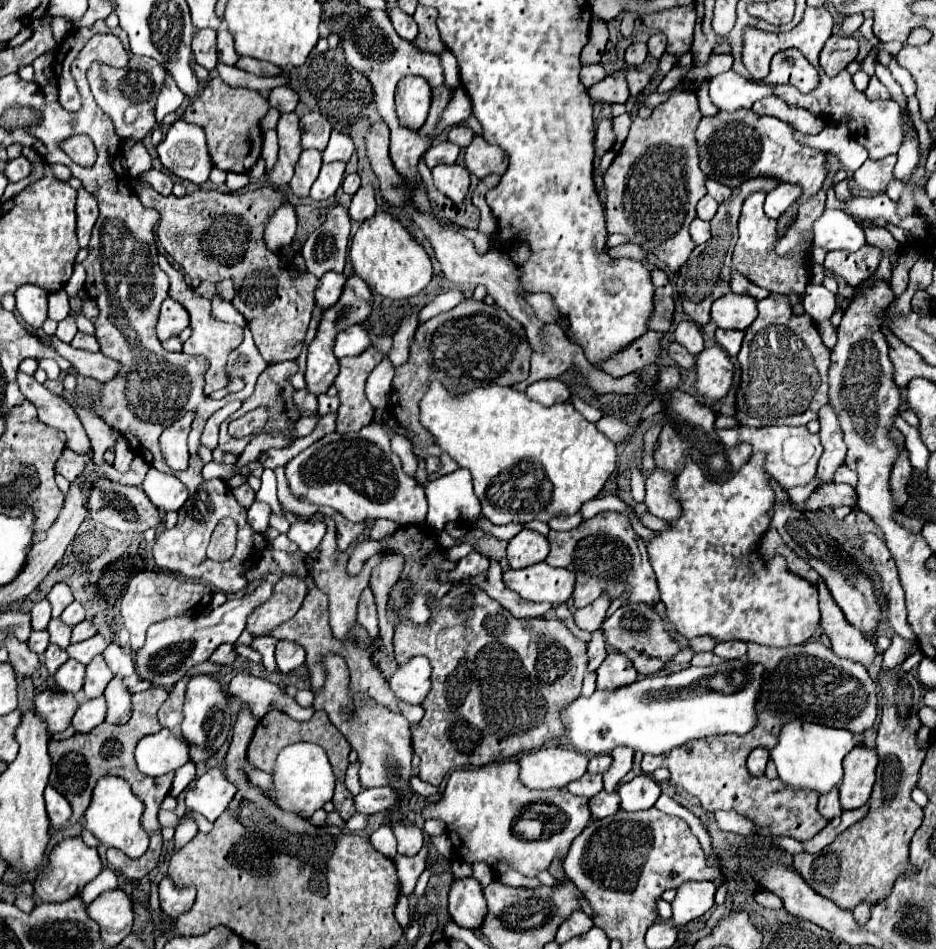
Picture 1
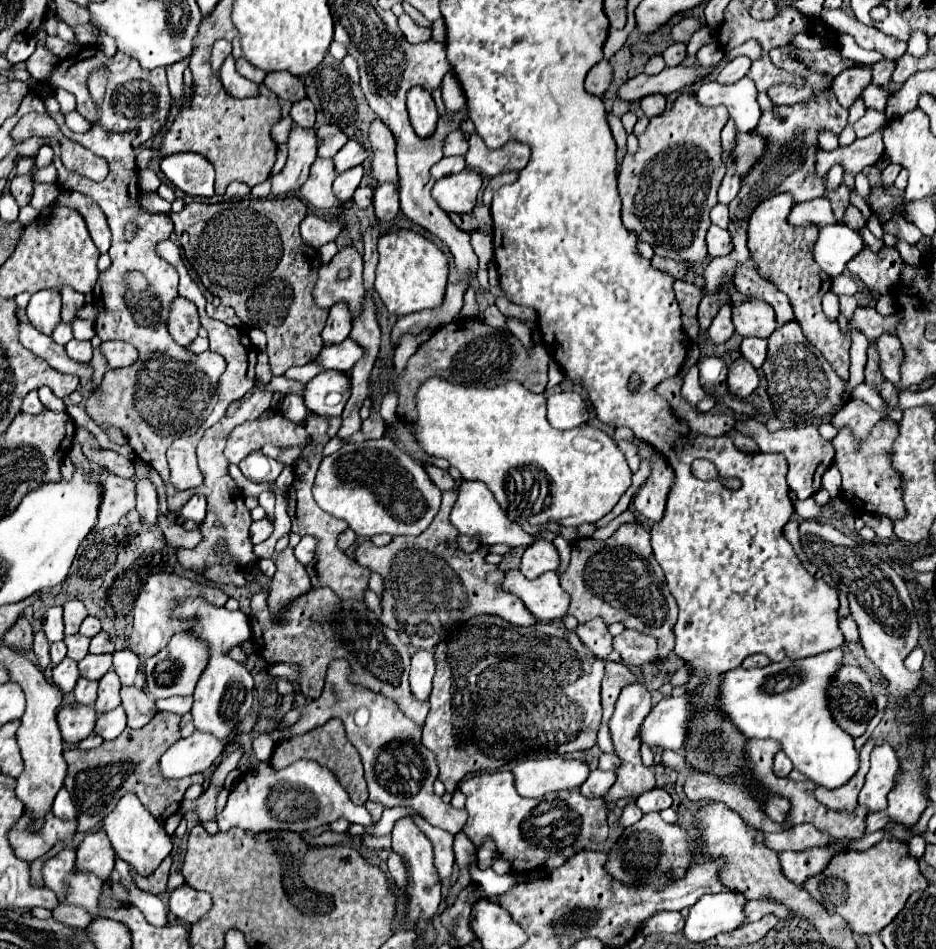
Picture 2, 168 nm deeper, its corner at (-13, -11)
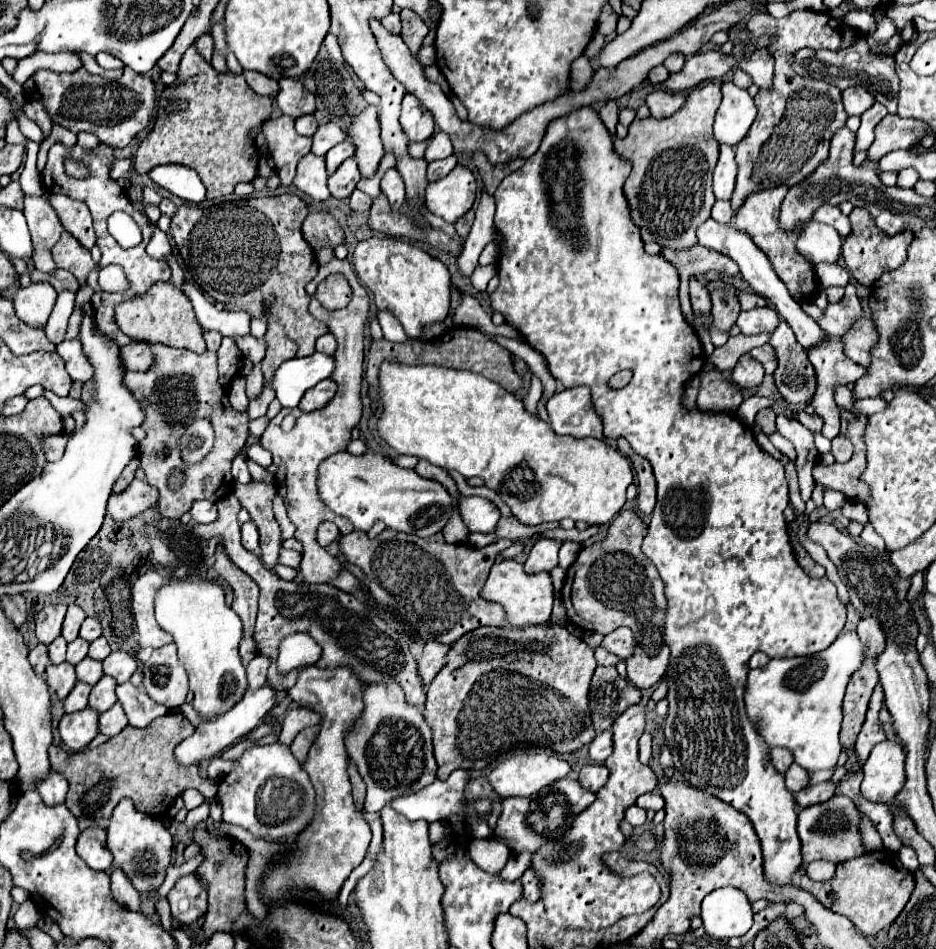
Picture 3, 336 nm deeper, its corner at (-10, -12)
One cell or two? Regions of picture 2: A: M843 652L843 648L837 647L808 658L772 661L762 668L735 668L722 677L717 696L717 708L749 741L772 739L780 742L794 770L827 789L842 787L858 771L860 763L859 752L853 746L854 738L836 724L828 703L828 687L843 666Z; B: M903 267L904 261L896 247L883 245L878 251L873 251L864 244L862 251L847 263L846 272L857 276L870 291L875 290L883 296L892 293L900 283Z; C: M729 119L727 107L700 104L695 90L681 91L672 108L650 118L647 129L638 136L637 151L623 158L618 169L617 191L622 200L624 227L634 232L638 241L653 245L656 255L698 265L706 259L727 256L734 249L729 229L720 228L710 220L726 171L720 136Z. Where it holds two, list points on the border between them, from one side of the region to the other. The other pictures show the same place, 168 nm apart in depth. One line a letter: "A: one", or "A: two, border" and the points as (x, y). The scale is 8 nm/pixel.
A: one
B: one
C: two, border (712, 224), (705, 233), (706, 252), (709, 258)

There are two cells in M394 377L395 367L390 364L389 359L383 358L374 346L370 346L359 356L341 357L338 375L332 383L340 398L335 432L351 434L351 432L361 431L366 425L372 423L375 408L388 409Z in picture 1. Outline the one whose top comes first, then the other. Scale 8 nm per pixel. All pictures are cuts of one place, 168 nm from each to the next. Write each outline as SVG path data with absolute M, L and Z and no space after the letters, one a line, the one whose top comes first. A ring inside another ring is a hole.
M374 346L366 349L364 353L356 357L341 357L339 359L339 372L335 377L332 386L337 389L337 396L340 398L340 406L337 410L335 432L340 434L351 434L361 431L366 425L372 423L375 408L366 398L365 385L370 373L376 365L382 361L383 355Z
M383 358L370 373L365 385L365 392L366 398L373 408L388 409L394 377L395 367L387 358Z

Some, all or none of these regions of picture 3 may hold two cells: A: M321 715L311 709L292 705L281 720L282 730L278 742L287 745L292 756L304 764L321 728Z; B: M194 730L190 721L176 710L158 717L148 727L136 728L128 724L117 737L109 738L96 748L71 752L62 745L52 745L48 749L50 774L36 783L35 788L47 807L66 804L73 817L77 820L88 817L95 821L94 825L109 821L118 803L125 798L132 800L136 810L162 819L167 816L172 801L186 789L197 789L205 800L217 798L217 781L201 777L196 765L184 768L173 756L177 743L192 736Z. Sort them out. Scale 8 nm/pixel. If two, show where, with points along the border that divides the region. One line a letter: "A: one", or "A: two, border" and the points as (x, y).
A: two, border (319, 724), (306, 726), (289, 745)
B: two, border (51, 770), (58, 772), (67, 781), (68, 790), (64, 800), (65, 803)

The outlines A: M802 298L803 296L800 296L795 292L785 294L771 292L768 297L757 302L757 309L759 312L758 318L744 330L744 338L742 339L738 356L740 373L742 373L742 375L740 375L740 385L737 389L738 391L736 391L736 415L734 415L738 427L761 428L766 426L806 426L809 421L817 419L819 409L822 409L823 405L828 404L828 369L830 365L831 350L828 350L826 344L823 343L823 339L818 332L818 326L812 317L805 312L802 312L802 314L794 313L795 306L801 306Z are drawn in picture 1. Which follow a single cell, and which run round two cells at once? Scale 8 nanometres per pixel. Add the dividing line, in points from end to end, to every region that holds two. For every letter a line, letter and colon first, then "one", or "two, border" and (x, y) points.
A: one

